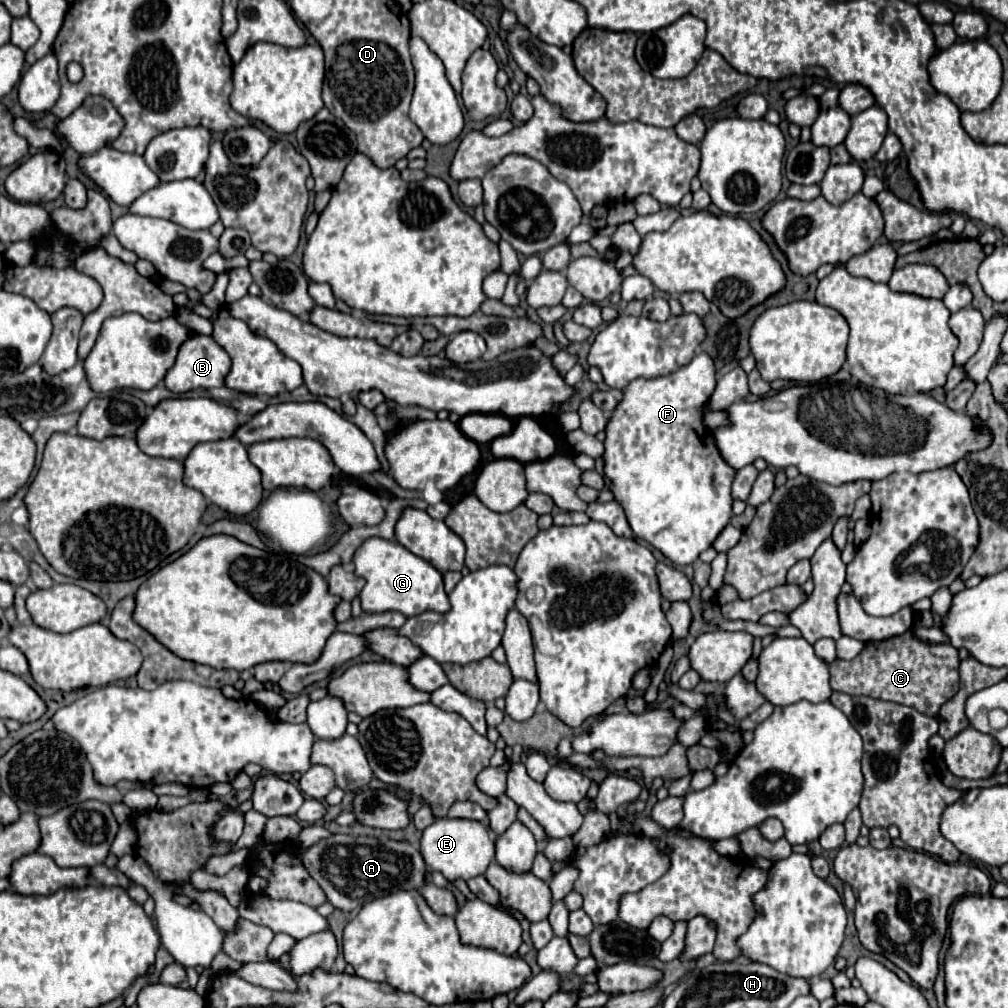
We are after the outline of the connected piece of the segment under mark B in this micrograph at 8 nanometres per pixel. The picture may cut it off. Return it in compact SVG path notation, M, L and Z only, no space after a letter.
M195 334L179 346L177 362L167 372L163 382L175 394L183 394L183 392L189 392L189 390L195 390L195 388L215 388L215 386L223 386L223 380L225 380L229 368L231 368L229 354L211 336Z

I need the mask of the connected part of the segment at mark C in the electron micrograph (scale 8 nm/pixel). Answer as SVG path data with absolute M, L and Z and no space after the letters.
M907 630L883 642L867 642L863 652L849 662L835 660L829 666L829 674L835 692L881 698L937 716L939 708L959 690L959 656L951 644L929 644Z

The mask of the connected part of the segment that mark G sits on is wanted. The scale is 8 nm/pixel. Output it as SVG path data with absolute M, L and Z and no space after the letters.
M379 538L365 540L359 546L359 552L355 552L353 564L355 564L355 574L365 578L367 582L359 594L363 612L367 614L397 610L409 618L427 610L445 614L451 608L447 594L443 590L443 576L427 560L415 556L399 542L379 540Z

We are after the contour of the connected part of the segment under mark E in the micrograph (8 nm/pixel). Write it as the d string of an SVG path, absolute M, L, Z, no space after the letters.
M437 818L423 832L421 854L425 858L425 864L431 870L441 872L449 882L457 878L469 880L469 878L485 874L487 866L495 860L495 840L491 838L491 832L483 822Z

